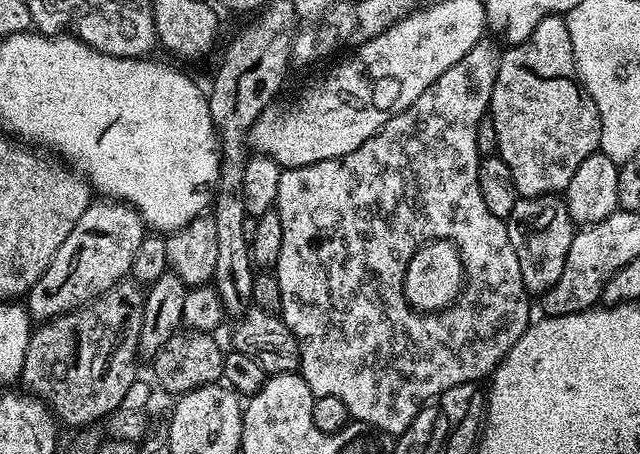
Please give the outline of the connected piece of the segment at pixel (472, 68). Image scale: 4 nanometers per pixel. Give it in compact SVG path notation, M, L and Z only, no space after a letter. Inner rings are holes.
M483 38L451 70L439 74L439 78L407 110L395 114L374 136L367 138L359 150L351 150L351 154L343 154L335 158L327 158L323 162L315 162L298 168L287 168L279 178L279 194L275 211L279 214L279 222L283 222L283 242L279 246L279 258L275 265L275 275L279 282L281 295L280 317L295 334L299 354L301 355L300 374L307 382L314 397L330 396L338 400L354 421L370 424L390 434L407 431L411 422L431 400L439 394L451 390L451 386L481 382L492 377L501 359L519 342L531 323L529 316L529 300L531 293L523 286L523 274L519 274L519 258L515 258L515 249L511 247L511 238L507 238L507 226L483 202L483 194L479 191L479 162L481 153L475 146L475 134L479 130L479 122L487 115L491 102L491 90L495 90L495 78L501 65L502 49L497 48L498 41ZM433 240L449 240L457 247L465 271L464 287L457 300L441 311L417 311L409 304L404 294L404 276L408 262L416 254L417 248Z

